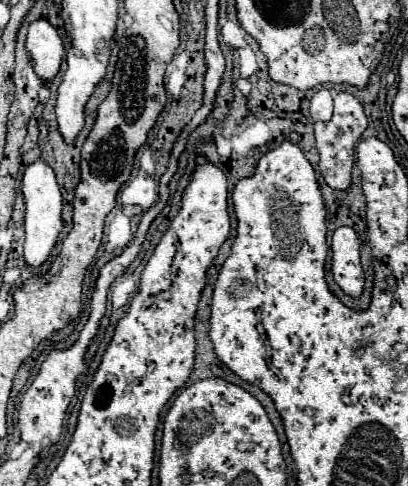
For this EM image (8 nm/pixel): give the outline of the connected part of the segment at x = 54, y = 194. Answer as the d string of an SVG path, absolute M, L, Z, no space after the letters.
M36 161L36 163L28 165L26 171L24 171L24 179L22 179L22 195L24 195L24 201L26 201L24 261L30 267L40 267L48 259L52 247L56 245L58 233L62 231L62 217L60 217L60 213L62 213L62 193L60 193L60 187L56 183L54 171L42 161Z

